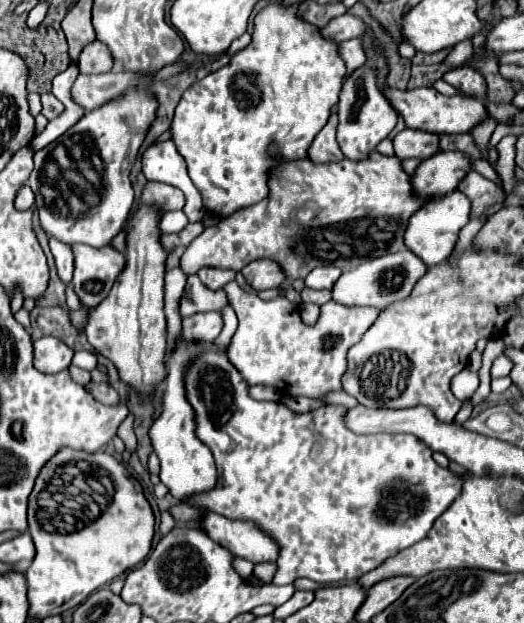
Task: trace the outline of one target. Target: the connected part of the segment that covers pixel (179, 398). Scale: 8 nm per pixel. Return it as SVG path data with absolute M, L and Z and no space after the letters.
M178 340L178 348L168 356L166 360L166 390L164 390L164 412L154 420L152 428L150 428L150 440L154 444L154 452L160 458L160 480L162 484L170 490L170 494L184 502L190 496L198 494L198 492L208 492L216 486L218 480L218 472L214 466L214 456L212 452L208 452L208 448L204 444L200 444L200 440L196 440L194 428L194 412L192 406L186 400L186 392L184 392L184 372L188 368L188 362L192 362L198 354L202 352L200 344L184 344L182 340Z

